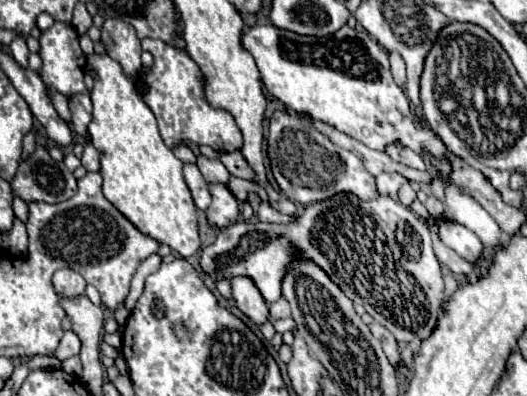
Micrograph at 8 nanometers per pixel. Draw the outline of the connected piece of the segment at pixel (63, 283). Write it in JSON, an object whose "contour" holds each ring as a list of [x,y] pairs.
{"contour":[[[59,269],[53,275],[53,285],[55,285],[59,295],[63,295],[67,299],[73,299],[73,297],[85,295],[85,285],[87,283],[79,273],[75,273],[71,269]]]}

